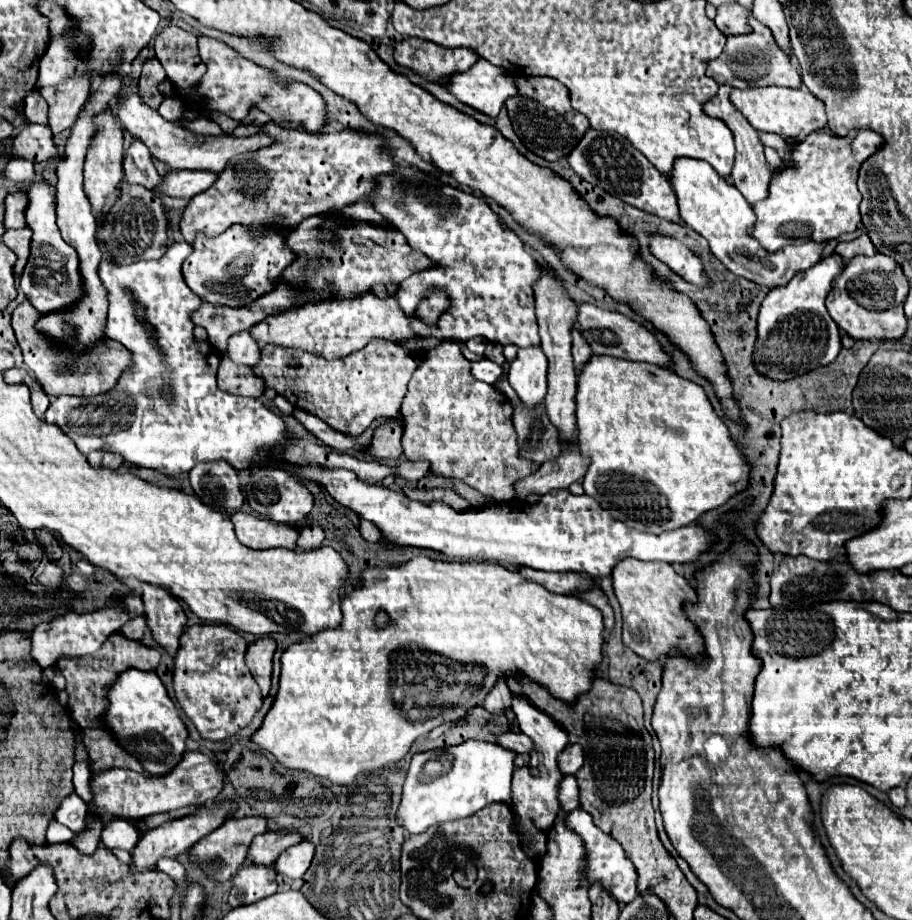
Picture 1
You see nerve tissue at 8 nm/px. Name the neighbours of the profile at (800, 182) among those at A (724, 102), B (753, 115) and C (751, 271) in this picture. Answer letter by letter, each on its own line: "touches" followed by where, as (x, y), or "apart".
A: touches (768, 190)
B: touches (809, 133)
C: touches (780, 248)

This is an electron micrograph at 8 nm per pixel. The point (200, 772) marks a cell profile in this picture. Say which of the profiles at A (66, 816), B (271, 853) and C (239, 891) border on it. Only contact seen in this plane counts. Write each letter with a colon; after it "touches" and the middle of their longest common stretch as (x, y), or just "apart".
A: touches (84, 822)
B: apart
C: apart

